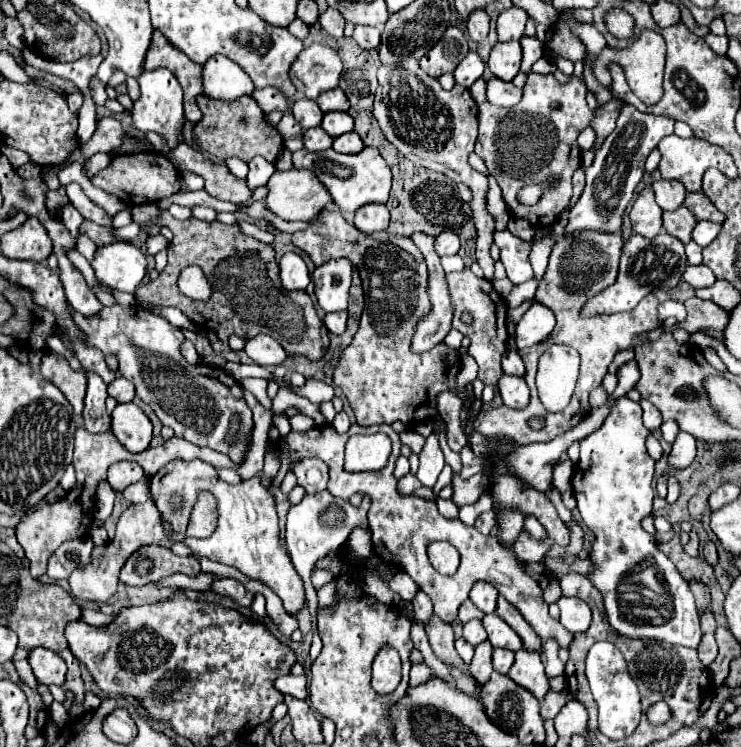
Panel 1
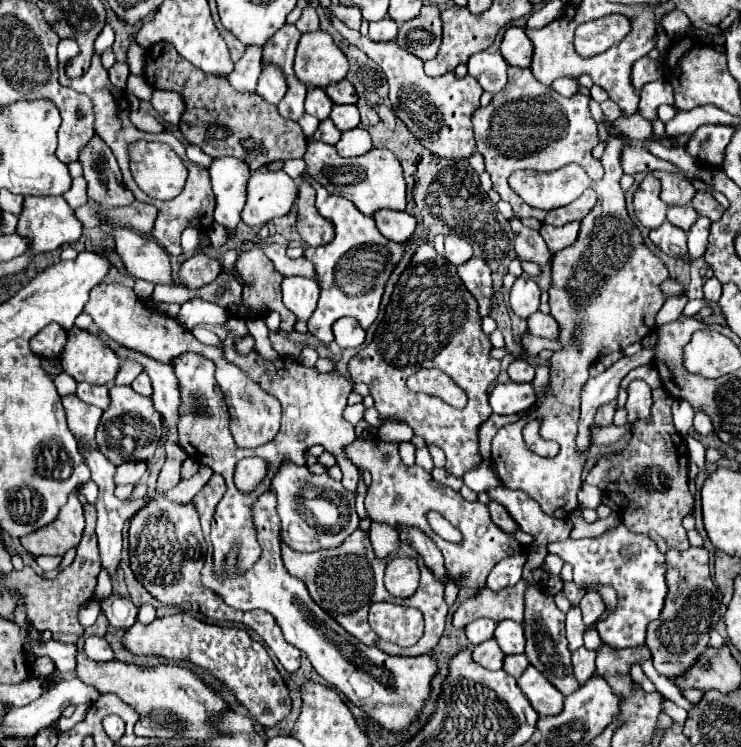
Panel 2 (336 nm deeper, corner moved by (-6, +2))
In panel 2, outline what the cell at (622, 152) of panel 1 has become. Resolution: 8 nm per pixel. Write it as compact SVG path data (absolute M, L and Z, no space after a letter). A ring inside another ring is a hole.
M661 79L653 81L653 83L647 83L641 91L639 91L639 113L641 117L649 119L649 121L655 121L657 119L657 107L667 103L667 105L673 105L673 91L671 91L671 85L669 83L663 83Z

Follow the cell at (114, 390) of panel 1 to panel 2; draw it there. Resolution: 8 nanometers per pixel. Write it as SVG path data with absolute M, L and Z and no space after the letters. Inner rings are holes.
M145 373L137 375L137 377L135 377L135 381L131 383L131 387L133 387L139 395L145 395L145 397L149 397L149 395L151 395L151 381L149 381L149 377L147 377Z

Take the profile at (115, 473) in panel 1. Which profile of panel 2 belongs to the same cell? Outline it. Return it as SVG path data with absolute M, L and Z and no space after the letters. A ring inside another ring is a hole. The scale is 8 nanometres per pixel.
M113 385L113 389L109 391L109 397L111 397L111 405L101 417L101 423L97 429L97 445L99 445L99 451L113 465L119 465L117 473L115 473L115 483L117 485L123 485L123 483L137 485L141 475L147 471L143 461L151 459L159 445L159 439L163 433L161 415L155 411L149 397L135 393L131 387Z

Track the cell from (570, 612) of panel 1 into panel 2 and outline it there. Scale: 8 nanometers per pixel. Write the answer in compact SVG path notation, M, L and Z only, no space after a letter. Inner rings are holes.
M587 591L585 597L581 599L579 607L581 607L581 613L583 613L583 623L587 627L591 627L601 617L601 613L605 611L605 603L603 603L603 599L597 591Z

